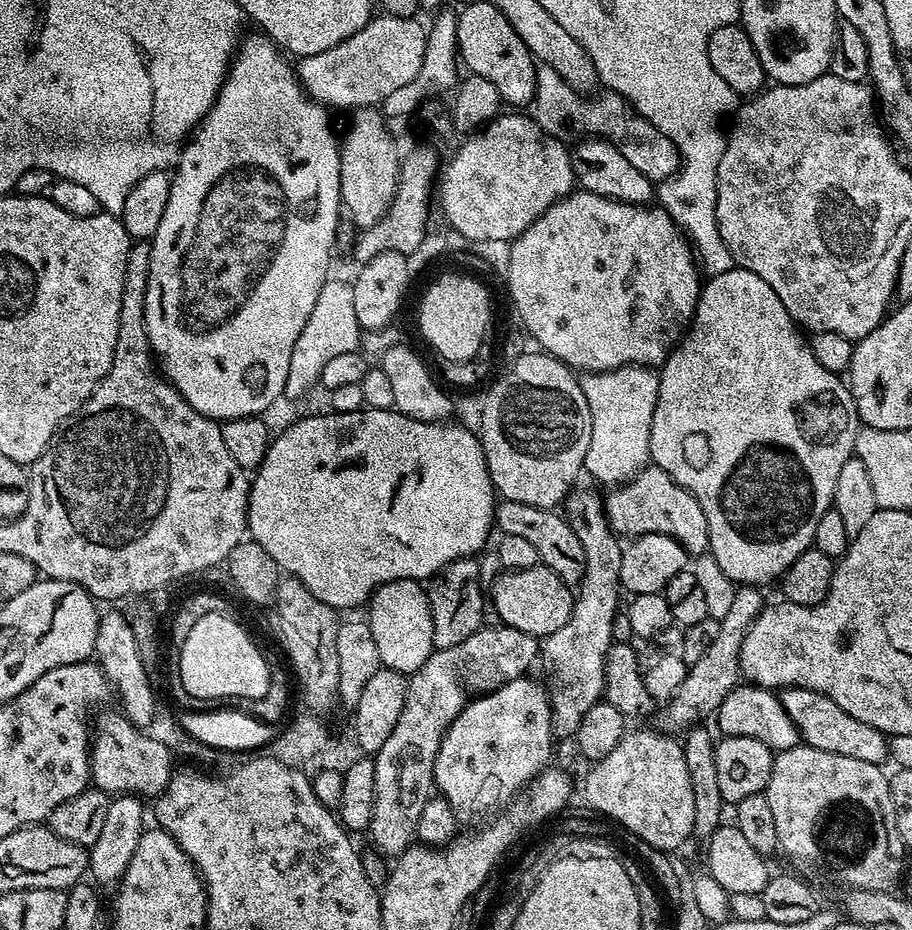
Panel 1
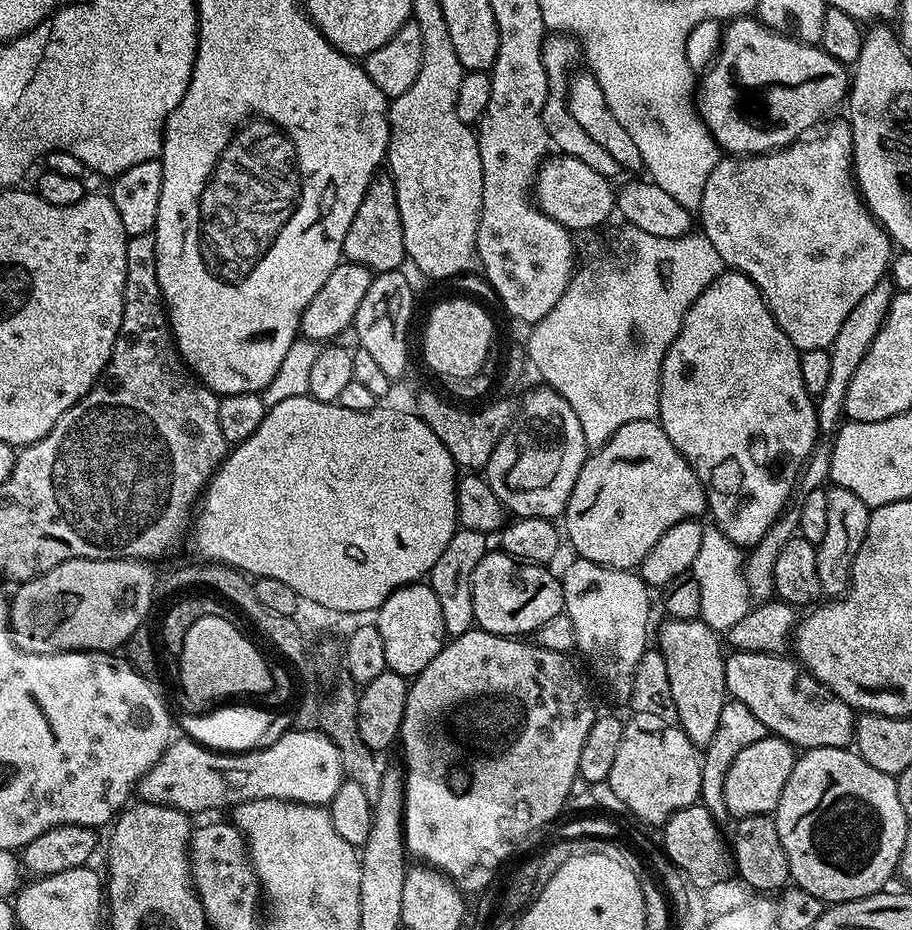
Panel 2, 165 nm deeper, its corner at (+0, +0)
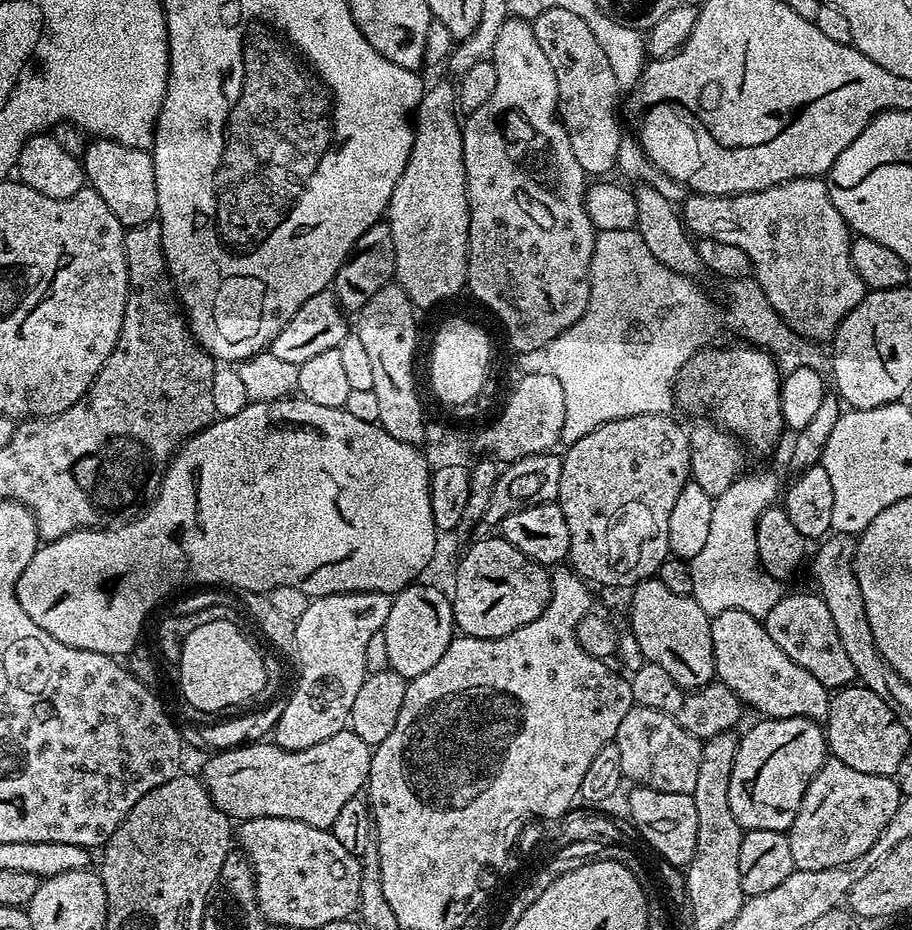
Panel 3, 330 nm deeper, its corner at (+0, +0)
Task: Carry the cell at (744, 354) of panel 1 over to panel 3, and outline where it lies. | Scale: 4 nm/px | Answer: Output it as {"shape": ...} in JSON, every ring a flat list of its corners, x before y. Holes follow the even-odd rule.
{"shape":[[751,342,728,344,725,348,701,347,676,375,674,400,696,418,707,418,726,432,742,438,749,449,775,453,786,429,780,405,782,373,772,353]]}

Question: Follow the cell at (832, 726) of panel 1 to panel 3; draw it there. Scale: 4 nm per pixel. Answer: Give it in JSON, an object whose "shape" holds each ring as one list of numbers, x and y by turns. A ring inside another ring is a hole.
{"shape":[[722,610,722,614,711,617,711,622,716,680,734,690,743,705,748,707,749,704,754,711,760,712,756,714,773,720,810,718,817,722,827,721,829,688,822,686,810,670,802,670,798,662,786,658,757,617,746,614,746,610]]}

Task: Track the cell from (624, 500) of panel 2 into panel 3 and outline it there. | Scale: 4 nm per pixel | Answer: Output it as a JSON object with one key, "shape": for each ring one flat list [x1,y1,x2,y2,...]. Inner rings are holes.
{"shape":[[642,414,630,418,618,418,614,422,606,422,595,428,586,438,578,438,578,442,567,445,562,456,562,478,560,479,560,495,558,503,562,514,566,514,566,526,570,526,570,546,568,560,571,567,585,580,593,585,601,584,604,588,625,588,631,590,644,580,653,579,659,573,665,560,669,559,668,531,670,530,670,513,674,511,674,502,678,502,678,494,682,494,682,486,690,482,692,467,690,466,690,442,688,432,668,414]]}

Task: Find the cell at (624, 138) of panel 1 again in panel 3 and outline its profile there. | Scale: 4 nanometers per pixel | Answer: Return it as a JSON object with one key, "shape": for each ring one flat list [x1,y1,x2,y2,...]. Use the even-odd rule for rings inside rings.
{"shape":[[546,10,542,14,538,14,538,18,532,21,532,29,534,30,534,38,538,38,538,46,542,46,542,50,546,53,546,58,550,58,550,66,554,66,554,78,558,78,558,98,560,99,558,111,560,121,564,123,566,134,570,138,570,146,574,149,574,158,578,158,578,166,582,166,582,170,592,178,604,178,611,168,617,167,620,158,620,141,622,133,620,133,620,120,616,117,616,103,620,100,620,92,622,86,614,78,614,70,610,66,610,61,606,59,606,50,602,50,602,46,598,46,598,38,594,38,594,30,590,30,590,26,586,26,586,22,582,22,582,18,578,18,578,14,573,14,570,10]]}

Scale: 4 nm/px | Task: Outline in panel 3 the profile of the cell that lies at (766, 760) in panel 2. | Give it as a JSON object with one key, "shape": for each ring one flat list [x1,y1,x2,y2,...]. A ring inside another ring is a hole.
{"shape":[[760,718,757,721,757,724,745,736,741,735,739,737,740,745,738,746,738,754,734,758,734,770,730,770,730,810,734,813,734,818,738,818,741,829,778,830,779,832,787,833,798,814,798,806,802,806,802,798,806,794,814,774,818,774,818,770,824,765,826,759,826,732,817,721,810,718,782,718,781,720]]}

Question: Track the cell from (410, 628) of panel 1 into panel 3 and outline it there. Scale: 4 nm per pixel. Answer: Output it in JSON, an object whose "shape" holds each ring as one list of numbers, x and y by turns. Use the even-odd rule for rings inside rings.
{"shape":[[413,582,391,597,390,614,386,618,383,628,386,650,390,654,389,669,402,674,407,681,413,680,418,674,426,674,426,670,430,670,430,666,434,666,434,662,438,662,438,658,442,658,442,654,446,654,446,646,450,646,450,642,454,638,451,599,445,593,443,596,438,589,420,583,424,582]]}

